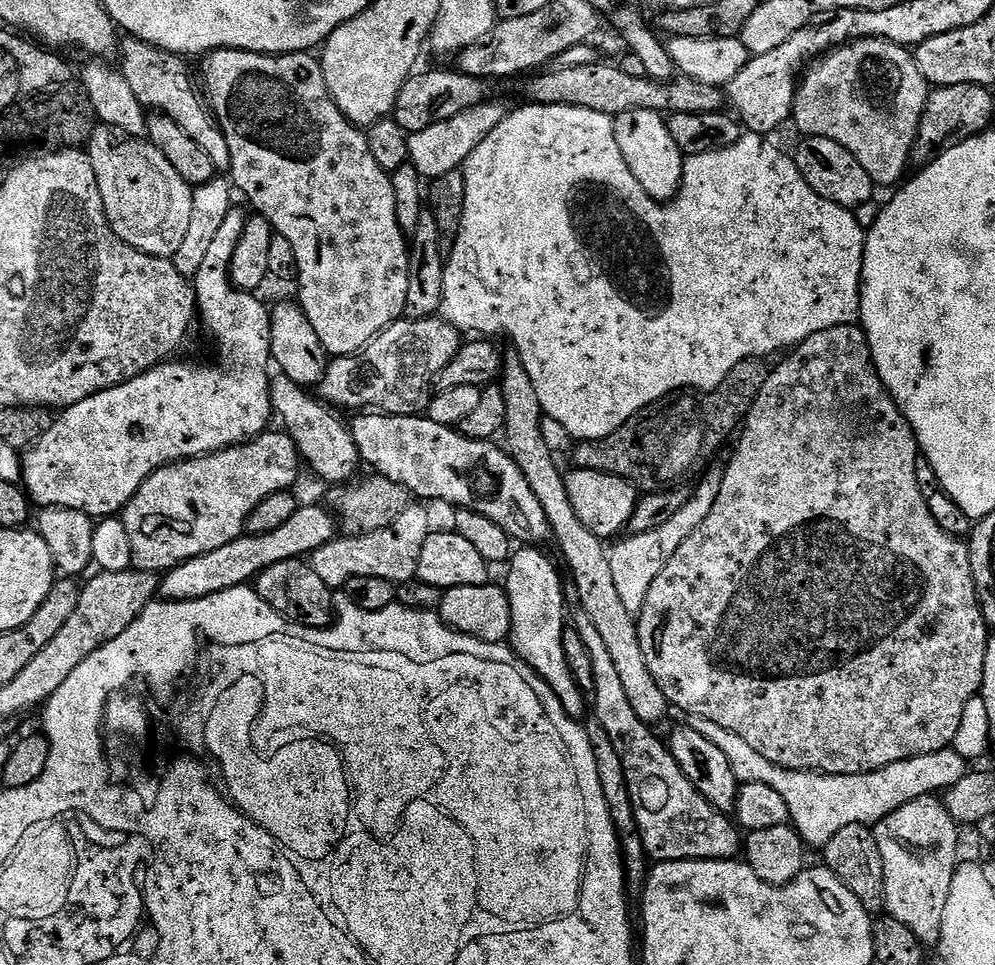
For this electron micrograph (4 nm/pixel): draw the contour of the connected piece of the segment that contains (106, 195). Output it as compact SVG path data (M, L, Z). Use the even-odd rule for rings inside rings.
M108 124L93 127L92 134L86 141L86 151L94 166L106 218L114 234L136 250L142 250L151 256L175 257L178 246L182 246L182 241L186 238L186 229L190 227L190 214L194 211L193 185L188 184L182 174L174 170L174 166L170 166L170 158L162 154L157 144L117 132Z

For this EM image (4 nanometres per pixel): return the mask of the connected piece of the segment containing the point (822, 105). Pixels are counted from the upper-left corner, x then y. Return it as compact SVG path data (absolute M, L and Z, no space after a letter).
M853 40L850 44L844 44L840 48L833 48L831 52L824 53L803 73L802 79L796 89L796 101L792 107L791 123L793 125L796 124L797 130L804 132L800 134L803 134L805 137L821 136L822 138L830 138L830 142L838 142L838 146L846 146L846 150L850 150L850 154L854 154L854 158L858 158L859 164L865 168L866 174L870 174L873 185L880 187L881 184L882 187L888 188L891 184L897 183L896 185L899 185L905 179L904 171L910 168L912 147L916 145L918 126L924 116L924 107L928 101L929 91L930 85L928 79L924 77L922 70L918 70L915 55L909 49L889 40Z

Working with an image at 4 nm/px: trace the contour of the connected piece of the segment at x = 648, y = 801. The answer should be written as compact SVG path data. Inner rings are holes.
M577 611L574 628L582 638L590 654L594 668L594 688L590 693L590 708L602 722L618 758L622 758L622 770L626 774L626 786L630 790L630 802L636 815L636 831L640 833L649 861L666 860L731 860L742 852L742 832L731 815L719 812L682 774L682 766L670 754L667 743L655 736L653 729L630 706L626 690L618 675L604 639L598 635L594 622L588 615Z

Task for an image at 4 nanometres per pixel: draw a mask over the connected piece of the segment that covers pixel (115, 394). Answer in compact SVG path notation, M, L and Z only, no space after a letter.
M234 206L230 210L230 214L226 214L222 227L217 231L215 238L210 241L206 259L202 261L202 270L198 270L198 274L194 277L198 320L201 325L204 323L205 330L212 335L213 342L220 347L220 352L224 355L220 360L220 364L188 365L176 364L177 362L158 364L150 371L143 372L140 376L135 376L133 380L127 380L125 384L102 390L74 406L63 409L57 415L60 417L49 428L47 425L41 431L35 446L27 449L22 456L22 487L32 497L33 505L39 506L41 509L69 508L70 510L84 512L87 516L93 518L112 518L117 514L123 513L124 508L130 502L130 498L134 498L134 494L138 494L142 482L146 482L146 478L150 478L152 472L157 472L158 469L165 468L167 464L174 464L178 460L192 460L195 456L208 456L210 453L220 452L224 448L233 448L235 444L251 442L269 427L268 419L273 419L274 416L272 399L270 398L270 371L268 372L268 364L270 368L273 363L272 351L270 350L270 318L272 314L269 305L267 303L264 305L259 300L259 295L256 292L243 292L242 289L233 284L230 275L234 250L242 238L242 230L246 230L248 217L249 213L247 211L243 212L240 206Z

